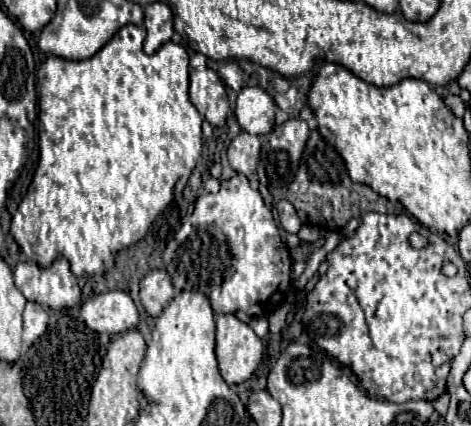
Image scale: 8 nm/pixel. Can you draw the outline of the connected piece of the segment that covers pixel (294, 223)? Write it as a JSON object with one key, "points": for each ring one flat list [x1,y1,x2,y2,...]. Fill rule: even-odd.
{"points":[[279,200,277,202,277,212,279,212,279,220,281,227,289,233,297,234,301,228,301,220,293,208,293,204,289,200]]}

